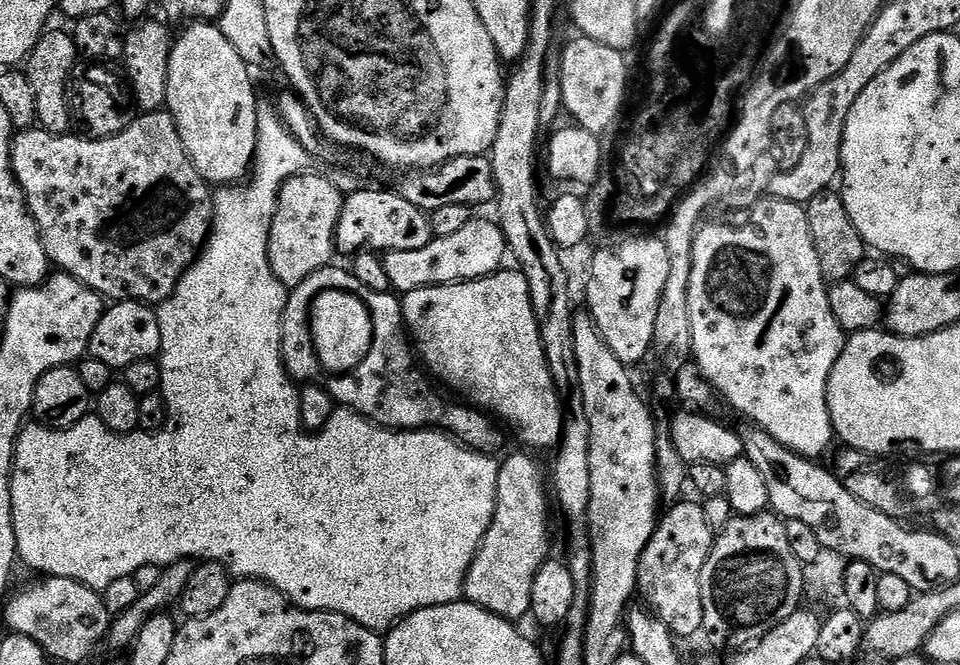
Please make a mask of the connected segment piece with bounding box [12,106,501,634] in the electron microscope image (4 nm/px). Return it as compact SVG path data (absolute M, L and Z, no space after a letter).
M260 106L257 110L256 155L252 160L250 179L235 186L221 187L215 193L212 231L208 234L208 243L178 282L174 294L170 294L170 298L166 298L155 309L158 326L162 330L159 359L172 360L172 372L176 375L176 420L169 419L155 432L137 430L126 436L111 432L95 414L83 416L69 428L25 427L16 440L16 457L12 460L16 555L23 563L25 560L34 571L40 572L36 574L70 578L80 584L89 583L88 572L97 572L103 578L117 580L142 570L142 566L147 564L163 566L179 560L211 562L227 568L233 577L264 581L271 588L279 590L289 604L305 608L307 612L337 612L374 633L384 634L412 612L455 604L463 597L464 579L494 518L501 461L487 452L474 452L465 448L459 440L443 431L405 432L381 428L351 410L337 410L330 422L326 422L326 426L315 434L309 434L301 428L298 410L300 394L297 385L290 379L284 367L284 358L280 354L286 289L270 270L268 235L280 187L290 177L307 173L311 169L308 167L314 164L314 158L288 133L279 115L271 107L268 108Z

